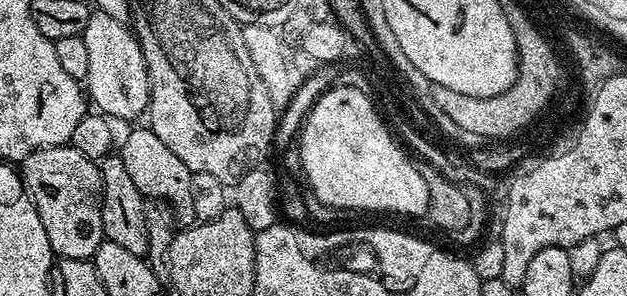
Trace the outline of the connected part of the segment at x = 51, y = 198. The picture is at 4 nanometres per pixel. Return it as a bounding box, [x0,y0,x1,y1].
[22,145,105,259]

